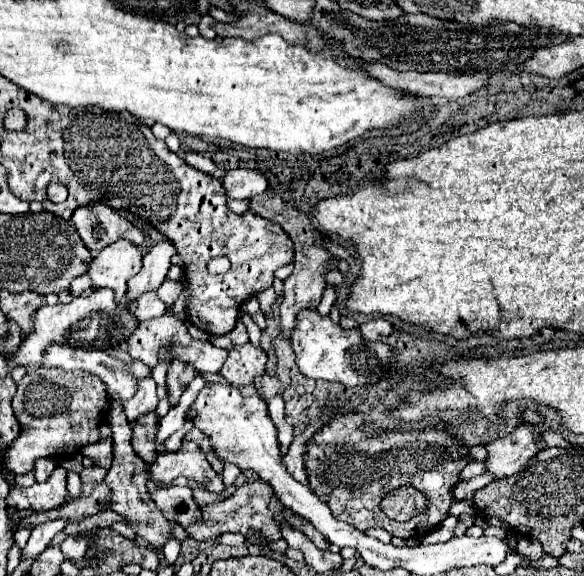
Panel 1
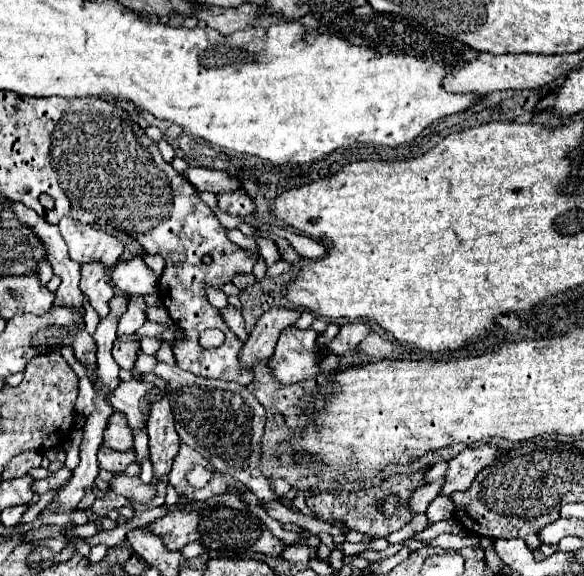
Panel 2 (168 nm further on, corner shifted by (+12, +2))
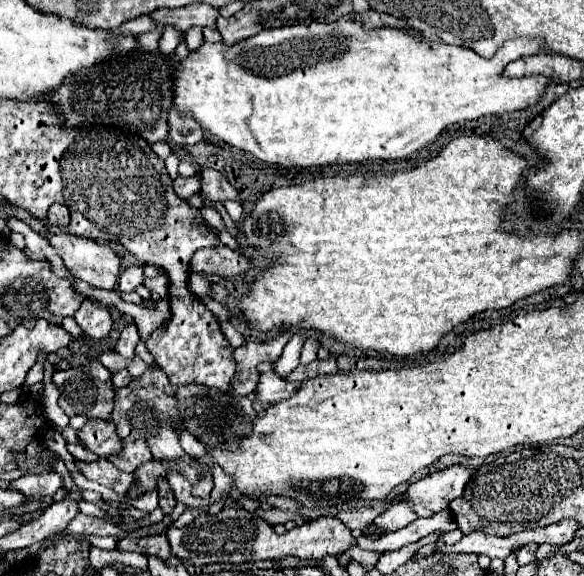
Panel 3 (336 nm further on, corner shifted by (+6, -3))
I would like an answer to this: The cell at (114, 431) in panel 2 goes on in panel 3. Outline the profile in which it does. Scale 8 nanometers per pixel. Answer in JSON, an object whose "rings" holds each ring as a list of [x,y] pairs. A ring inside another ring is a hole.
{"rings":[[[88,419],[86,425],[76,431],[76,435],[82,441],[82,445],[98,457],[110,457],[112,453],[118,453],[122,449],[112,421]]]}

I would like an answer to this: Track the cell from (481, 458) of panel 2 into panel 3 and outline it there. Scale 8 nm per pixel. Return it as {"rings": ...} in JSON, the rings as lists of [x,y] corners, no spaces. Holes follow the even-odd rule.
{"rings":[[[448,467],[412,483],[402,493],[402,503],[410,505],[418,517],[430,517],[448,507],[448,503],[462,495],[470,481],[472,469]]]}

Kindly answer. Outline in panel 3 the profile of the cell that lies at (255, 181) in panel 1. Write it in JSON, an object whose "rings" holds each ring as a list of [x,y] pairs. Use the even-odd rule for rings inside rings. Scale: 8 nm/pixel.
{"rings":[[[194,175],[194,177],[188,177],[188,179],[178,177],[174,181],[174,193],[182,199],[188,199],[190,195],[194,195],[198,191],[200,191],[200,175]]]}

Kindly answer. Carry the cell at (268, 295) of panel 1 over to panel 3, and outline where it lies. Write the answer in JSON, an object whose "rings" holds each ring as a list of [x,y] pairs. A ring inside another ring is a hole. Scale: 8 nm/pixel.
{"rings":[[[222,243],[198,249],[190,259],[190,271],[194,273],[214,273],[220,277],[232,277],[246,269],[250,269],[250,261],[246,261],[240,253],[234,253]]]}

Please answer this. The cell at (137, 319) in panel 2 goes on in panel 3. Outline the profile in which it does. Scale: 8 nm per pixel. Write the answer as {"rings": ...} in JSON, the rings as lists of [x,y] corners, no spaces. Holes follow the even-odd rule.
{"rings":[[[128,325],[124,327],[124,331],[120,333],[120,339],[116,343],[116,351],[126,357],[126,359],[132,359],[134,357],[134,347],[136,343],[140,341],[140,335],[138,335],[138,329],[136,325]]]}

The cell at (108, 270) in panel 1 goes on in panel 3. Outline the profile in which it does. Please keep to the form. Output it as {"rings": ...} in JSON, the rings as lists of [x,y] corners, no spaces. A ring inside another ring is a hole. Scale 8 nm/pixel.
{"rings":[[[86,299],[82,303],[82,307],[76,311],[74,315],[78,327],[82,329],[82,333],[90,339],[90,341],[100,341],[104,337],[108,337],[110,329],[112,329],[112,317],[106,309],[100,309],[92,303],[92,299]]]}

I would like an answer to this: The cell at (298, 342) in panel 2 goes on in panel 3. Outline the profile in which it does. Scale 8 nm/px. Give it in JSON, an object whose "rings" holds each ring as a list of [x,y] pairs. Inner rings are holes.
{"rings":[[[260,363],[258,373],[260,373],[260,379],[258,379],[254,393],[256,393],[256,401],[260,405],[270,405],[270,403],[288,399],[298,389],[298,383],[290,383],[290,381],[284,381],[282,377],[278,377],[272,369],[272,363]]]}

